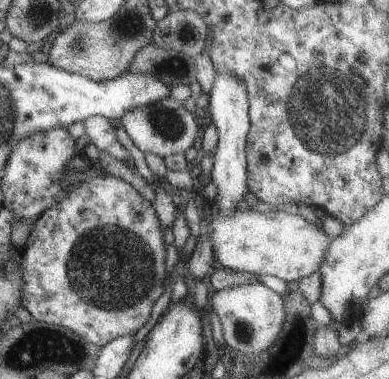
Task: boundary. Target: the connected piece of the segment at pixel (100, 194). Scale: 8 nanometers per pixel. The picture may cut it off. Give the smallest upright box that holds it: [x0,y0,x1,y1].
[19,174,167,346]

